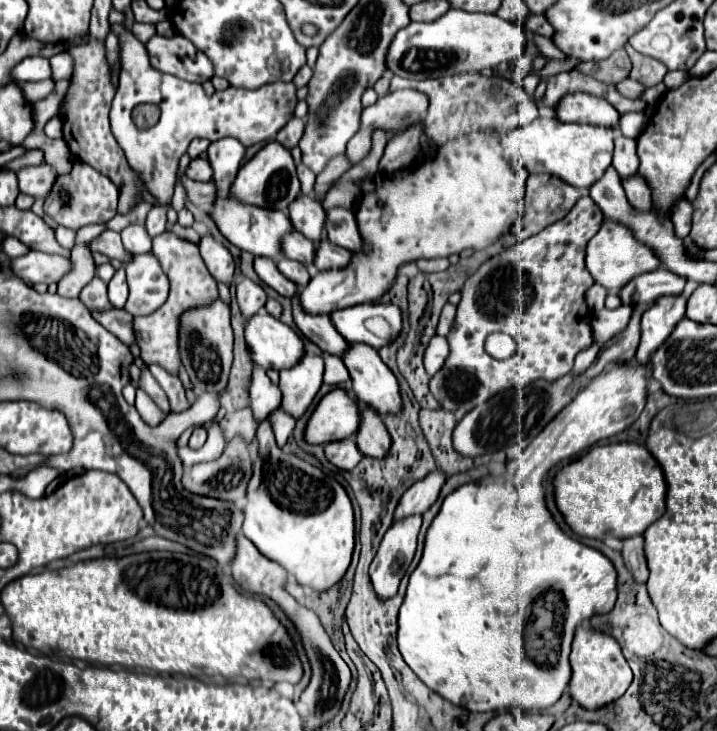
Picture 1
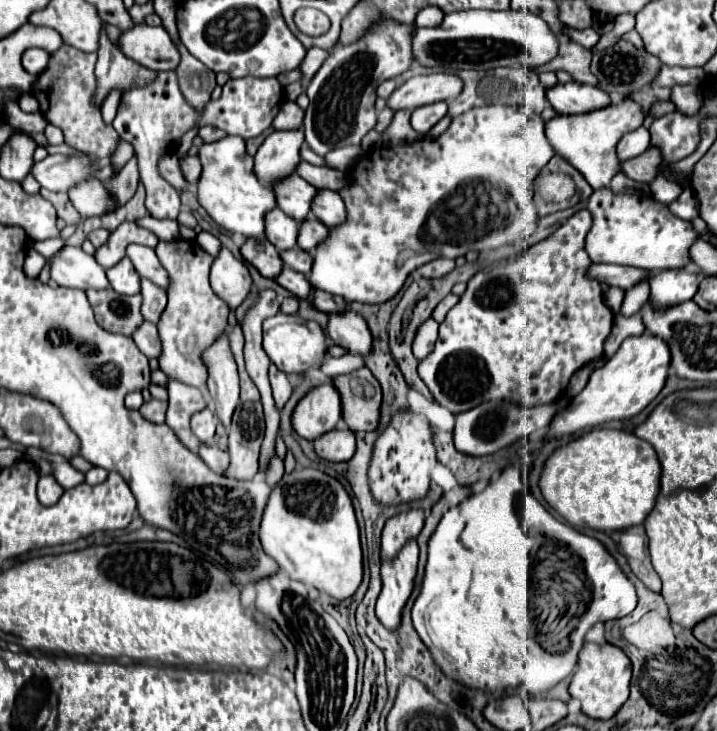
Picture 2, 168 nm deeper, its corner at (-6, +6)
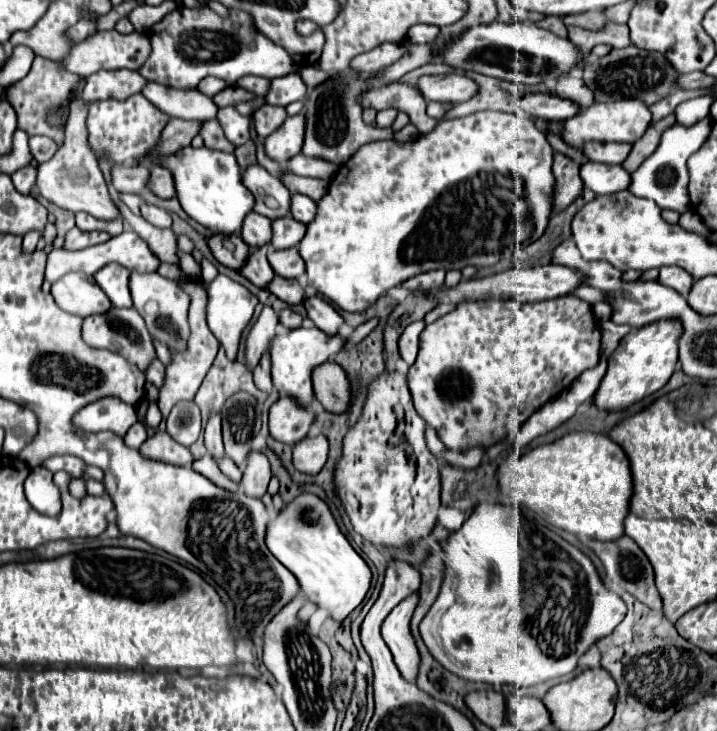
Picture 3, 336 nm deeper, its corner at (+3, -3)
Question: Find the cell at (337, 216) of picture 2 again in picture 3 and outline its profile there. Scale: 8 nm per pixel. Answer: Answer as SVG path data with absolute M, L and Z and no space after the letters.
M295 194L291 198L291 216L303 224L313 220L315 216L315 202L303 194Z

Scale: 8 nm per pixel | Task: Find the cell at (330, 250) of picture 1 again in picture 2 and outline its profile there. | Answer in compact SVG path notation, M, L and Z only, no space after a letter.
M310 217L306 219L306 223L302 223L302 231L298 235L298 247L312 253L316 251L316 247L330 235L328 227L324 223L318 223L318 219Z

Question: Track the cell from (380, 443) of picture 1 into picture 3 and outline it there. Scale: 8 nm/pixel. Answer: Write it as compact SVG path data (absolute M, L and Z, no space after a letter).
M327 360L313 368L313 392L325 410L341 414L349 406L349 380L339 364Z

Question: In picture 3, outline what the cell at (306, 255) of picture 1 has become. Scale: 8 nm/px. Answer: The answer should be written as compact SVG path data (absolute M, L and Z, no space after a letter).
M249 212L243 220L243 226L239 230L239 236L251 246L263 246L269 244L269 236L271 236L271 220L257 214L257 212Z

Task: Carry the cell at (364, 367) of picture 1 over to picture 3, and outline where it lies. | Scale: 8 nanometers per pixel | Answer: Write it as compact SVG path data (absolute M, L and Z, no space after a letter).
M307 294L307 298L303 300L303 306L305 306L307 316L311 318L311 322L327 334L337 334L339 328L343 326L343 318L323 298L319 298L315 294Z

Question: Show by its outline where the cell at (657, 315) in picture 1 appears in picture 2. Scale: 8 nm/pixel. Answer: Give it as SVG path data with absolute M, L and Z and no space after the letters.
M660 271L650 279L650 305L658 311L690 301L698 291L700 277L688 271Z

